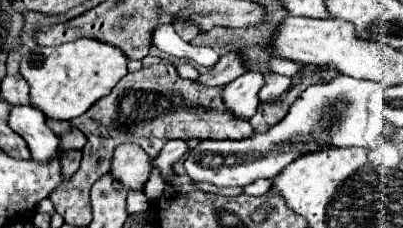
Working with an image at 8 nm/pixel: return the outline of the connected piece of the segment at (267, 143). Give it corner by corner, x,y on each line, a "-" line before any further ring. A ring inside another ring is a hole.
339,74
331,82
321,82
309,86
289,108
289,114
277,122
269,132
255,132
253,136
245,140
203,140
193,148
189,158
185,160
185,170
195,182
211,182
215,186
247,186
259,178
273,180
281,170
293,162
293,158
299,158
301,154
311,154
317,150
323,150
323,146
367,146
365,142
365,126
367,126
367,98
377,90
377,82
371,80
357,80
345,74

